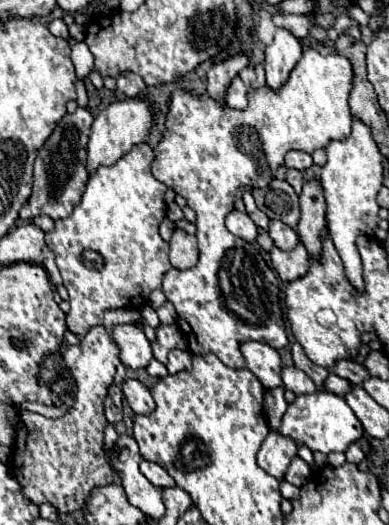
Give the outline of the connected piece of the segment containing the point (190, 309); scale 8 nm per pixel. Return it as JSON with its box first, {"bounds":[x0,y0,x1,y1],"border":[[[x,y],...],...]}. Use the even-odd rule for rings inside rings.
{"bounds":[153,49,353,369],"border":[[[303,49],[303,57],[301,61],[295,65],[293,73],[289,75],[289,81],[279,89],[279,91],[271,91],[269,87],[261,87],[257,91],[251,91],[249,93],[249,107],[245,111],[237,111],[237,109],[231,109],[227,105],[221,105],[217,101],[213,101],[209,95],[203,95],[203,97],[193,97],[191,93],[187,91],[175,91],[171,95],[171,105],[169,105],[169,113],[167,113],[167,131],[165,131],[165,137],[163,141],[155,147],[155,163],[153,163],[153,175],[163,181],[167,187],[173,187],[177,195],[183,195],[189,203],[189,207],[195,211],[195,237],[199,241],[199,263],[191,269],[185,269],[185,271],[179,271],[179,269],[169,269],[165,275],[163,275],[163,293],[167,295],[167,299],[173,303],[175,311],[177,311],[177,327],[181,329],[181,333],[185,335],[187,339],[187,345],[189,345],[189,351],[195,353],[195,355],[207,355],[207,353],[213,353],[217,355],[227,367],[231,369],[243,369],[245,367],[245,359],[243,359],[243,353],[239,349],[239,345],[243,341],[261,341],[261,343],[267,343],[269,347],[273,349],[281,349],[287,345],[287,333],[285,333],[285,321],[283,321],[283,311],[281,311],[281,305],[279,305],[279,279],[277,279],[277,273],[265,263],[265,259],[261,257],[259,249],[257,247],[251,247],[247,241],[241,241],[239,237],[235,237],[233,233],[227,231],[225,227],[225,215],[229,211],[235,209],[235,197],[237,197],[237,191],[243,189],[243,187],[265,187],[265,185],[271,185],[271,181],[275,179],[275,171],[283,165],[283,157],[287,151],[291,149],[299,149],[299,151],[305,151],[305,153],[313,153],[315,149],[321,149],[321,147],[327,147],[329,141],[343,141],[349,137],[351,133],[351,109],[349,109],[349,93],[353,89],[353,67],[351,67],[351,61],[343,55],[327,55],[323,57],[321,53],[317,53],[315,49]]]}

